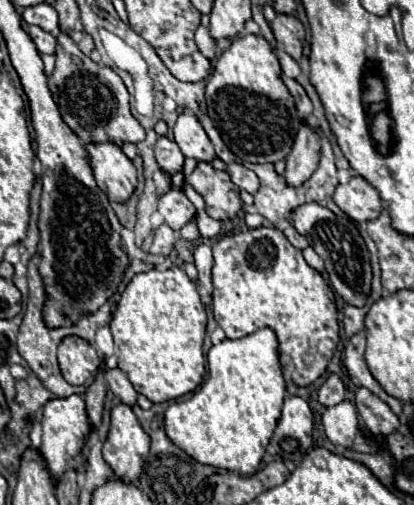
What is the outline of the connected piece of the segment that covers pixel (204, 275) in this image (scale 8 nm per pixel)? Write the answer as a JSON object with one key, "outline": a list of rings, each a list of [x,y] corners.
{"outline":[[[207,244],[197,246],[197,250],[195,250],[195,266],[197,266],[197,272],[199,272],[199,278],[197,280],[203,284],[203,288],[211,296],[211,290],[213,290],[213,284],[211,284],[213,256],[211,256],[211,248]]]}

